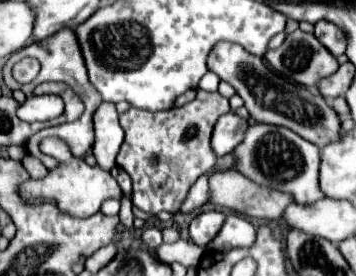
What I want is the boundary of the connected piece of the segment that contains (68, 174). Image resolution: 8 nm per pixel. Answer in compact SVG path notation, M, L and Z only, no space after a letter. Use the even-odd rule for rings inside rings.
M47 137L41 141L41 151L45 155L58 158L59 167L55 171L49 171L49 175L45 179L39 179L39 181L29 179L27 183L23 183L19 193L25 201L37 199L37 197L41 197L43 200L55 200L61 211L67 211L69 215L75 215L75 217L95 215L101 209L103 201L107 201L107 199L121 201L123 193L121 193L117 181L111 177L111 173L103 171L101 167L87 165L83 159L75 159L65 141L61 141L57 137ZM53 141L57 141L57 143L53 143Z

